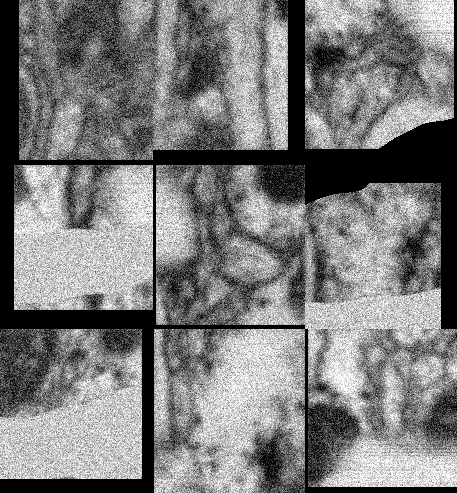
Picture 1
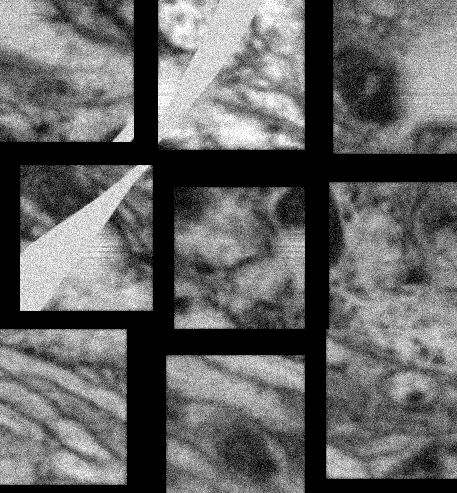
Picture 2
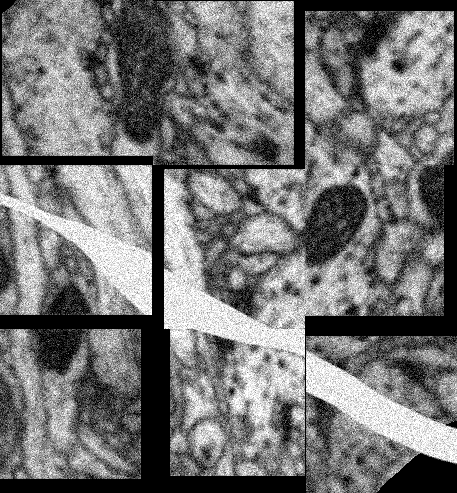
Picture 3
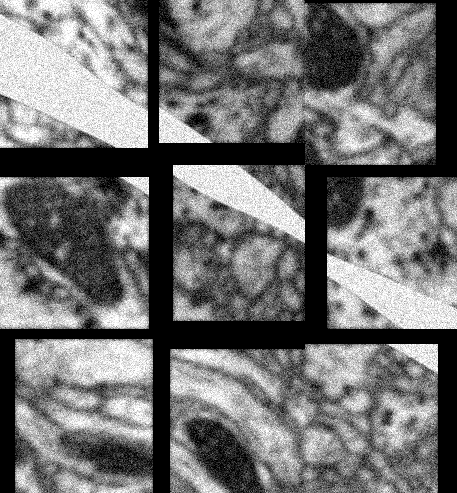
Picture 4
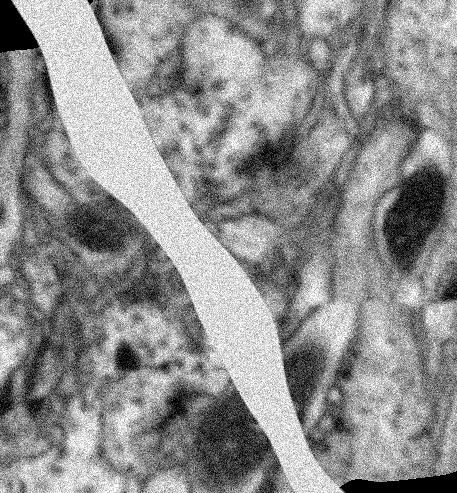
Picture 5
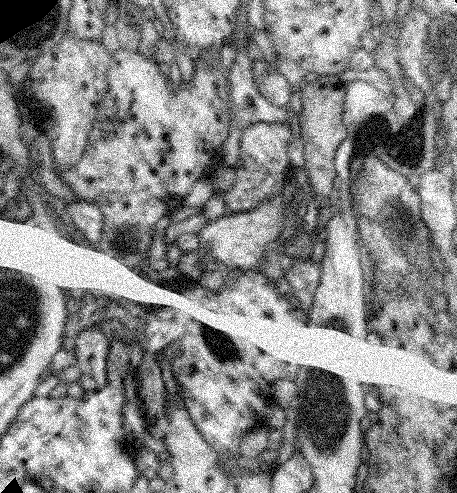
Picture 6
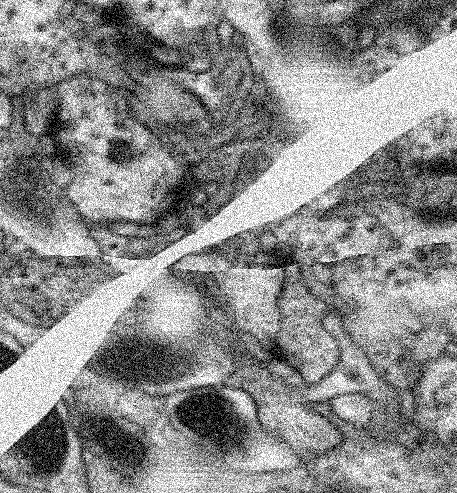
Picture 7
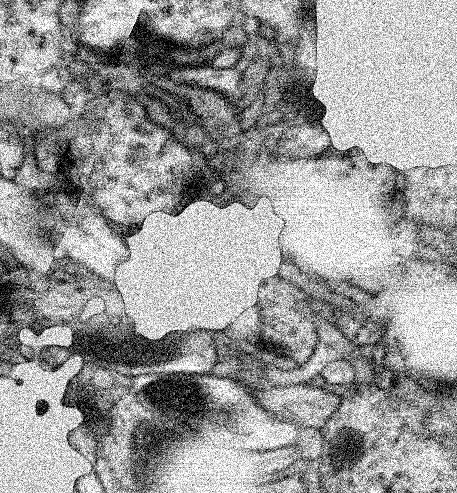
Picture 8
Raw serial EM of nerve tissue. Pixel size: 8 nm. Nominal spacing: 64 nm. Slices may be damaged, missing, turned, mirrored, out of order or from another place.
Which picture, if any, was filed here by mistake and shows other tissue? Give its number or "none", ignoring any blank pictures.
none

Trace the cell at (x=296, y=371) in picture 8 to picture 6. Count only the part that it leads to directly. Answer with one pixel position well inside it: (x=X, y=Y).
(x=249, y=103)

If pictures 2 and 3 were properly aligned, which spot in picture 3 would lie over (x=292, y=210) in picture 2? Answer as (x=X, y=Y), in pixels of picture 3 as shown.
(x=329, y=202)

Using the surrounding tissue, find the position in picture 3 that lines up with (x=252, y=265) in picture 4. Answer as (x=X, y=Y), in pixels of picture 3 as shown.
(x=252, y=234)

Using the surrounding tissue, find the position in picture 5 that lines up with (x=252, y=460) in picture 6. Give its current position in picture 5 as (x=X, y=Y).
(x=134, y=457)

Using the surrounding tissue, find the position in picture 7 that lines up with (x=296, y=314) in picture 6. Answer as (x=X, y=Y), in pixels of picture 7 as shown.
(x=97, y=216)

